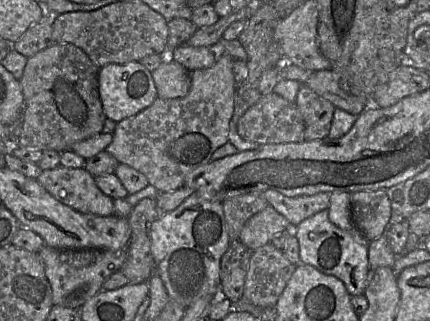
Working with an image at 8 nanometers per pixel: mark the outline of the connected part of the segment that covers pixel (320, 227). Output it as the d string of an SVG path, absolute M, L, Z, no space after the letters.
M323 210L305 219L290 232L298 240L299 257L302 264L310 265L320 272L340 279L348 293L353 297L361 296L370 271L368 244L363 237L354 237L328 219L328 211Z

